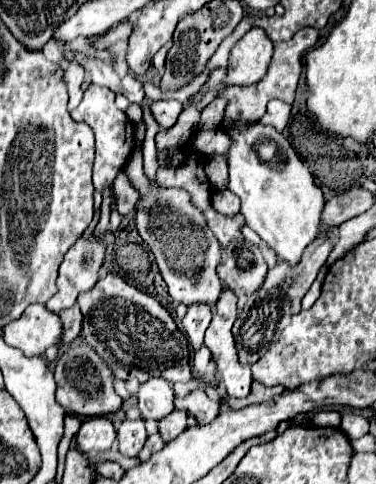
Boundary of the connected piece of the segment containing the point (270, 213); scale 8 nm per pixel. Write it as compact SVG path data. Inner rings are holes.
M237 121L229 129L225 129L225 133L231 137L231 147L225 155L227 167L229 167L229 191L233 191L241 199L241 215L245 217L245 223L269 247L273 247L281 259L285 259L289 265L297 265L297 261L301 259L301 253L305 251L309 241L313 241L313 237L319 235L321 209L325 205L321 189L313 183L313 175L309 173L309 169L305 167L301 157L295 153L291 143L281 133L277 133L273 127L261 125L261 123L249 125L245 121ZM269 145L273 145L275 155L271 159L261 159L261 151Z

